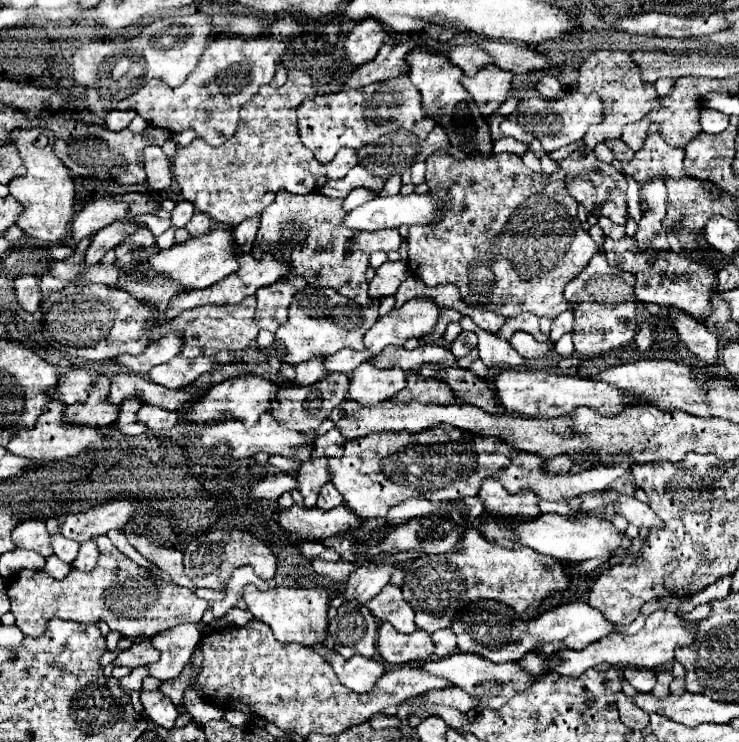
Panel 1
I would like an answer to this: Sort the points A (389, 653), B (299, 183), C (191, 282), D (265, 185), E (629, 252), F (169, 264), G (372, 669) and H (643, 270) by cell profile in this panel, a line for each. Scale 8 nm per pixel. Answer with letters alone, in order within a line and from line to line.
A
B D
C F
E H
G

